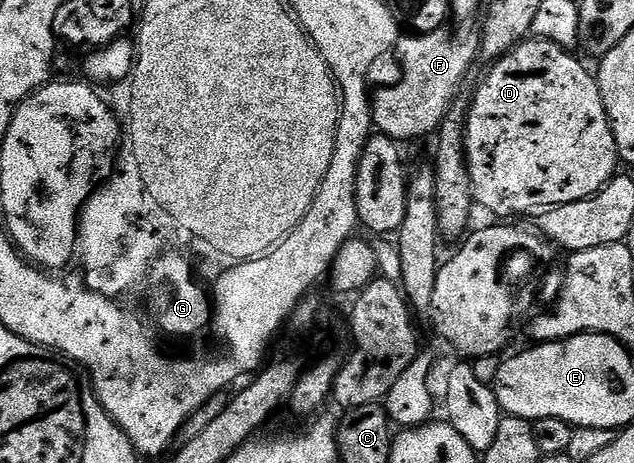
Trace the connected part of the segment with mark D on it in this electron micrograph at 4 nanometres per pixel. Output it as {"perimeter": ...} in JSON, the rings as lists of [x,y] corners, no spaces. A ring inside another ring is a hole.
{"perimeter":[[[529,38],[523,44],[518,45],[513,52],[507,52],[502,59],[495,61],[492,68],[484,76],[484,81],[476,88],[476,93],[470,96],[468,114],[464,121],[464,157],[468,160],[468,173],[472,183],[472,199],[480,204],[488,212],[496,216],[520,216],[523,212],[535,213],[537,210],[557,208],[570,202],[585,200],[595,196],[597,192],[608,187],[613,176],[617,175],[618,157],[616,155],[616,143],[612,133],[612,124],[606,114],[606,106],[602,102],[600,87],[596,84],[595,75],[584,69],[580,60],[572,57],[573,53],[567,48],[558,46],[549,40]]]}

